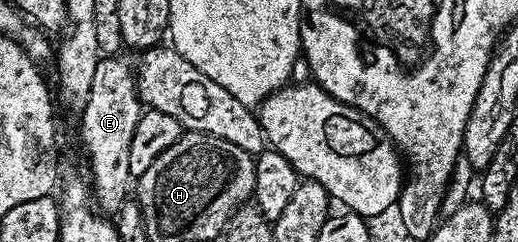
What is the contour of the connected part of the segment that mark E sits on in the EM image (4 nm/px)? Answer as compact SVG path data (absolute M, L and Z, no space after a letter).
M106 55L99 60L88 103L80 111L82 149L90 160L88 181L92 186L92 197L97 208L106 215L117 214L118 209L128 200L126 184L132 181L128 167L128 147L132 147L136 123L144 112L144 106L138 99L135 66L130 66L124 58L122 55Z

